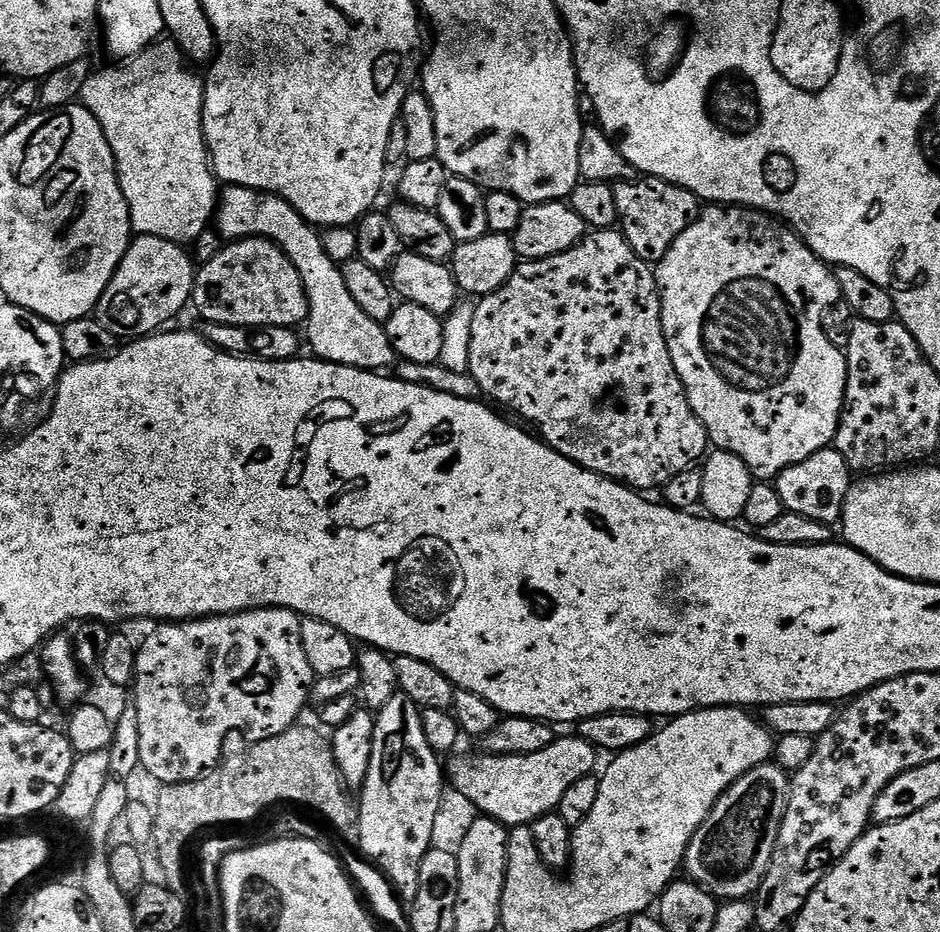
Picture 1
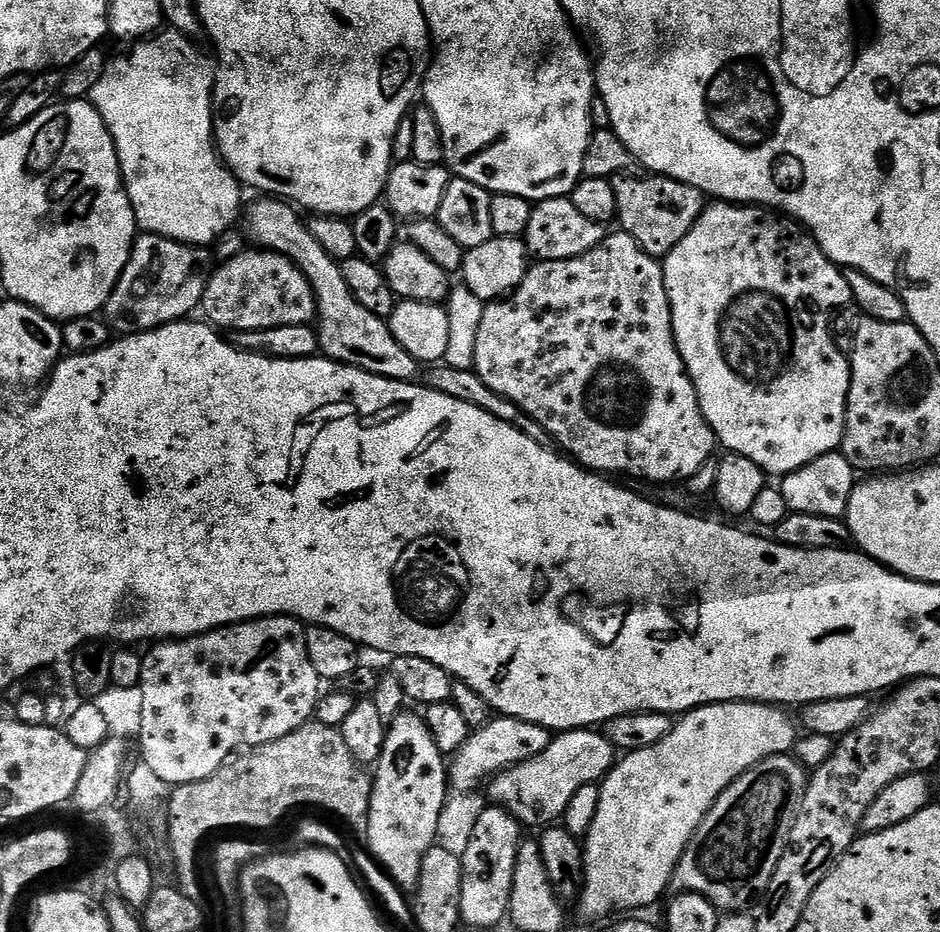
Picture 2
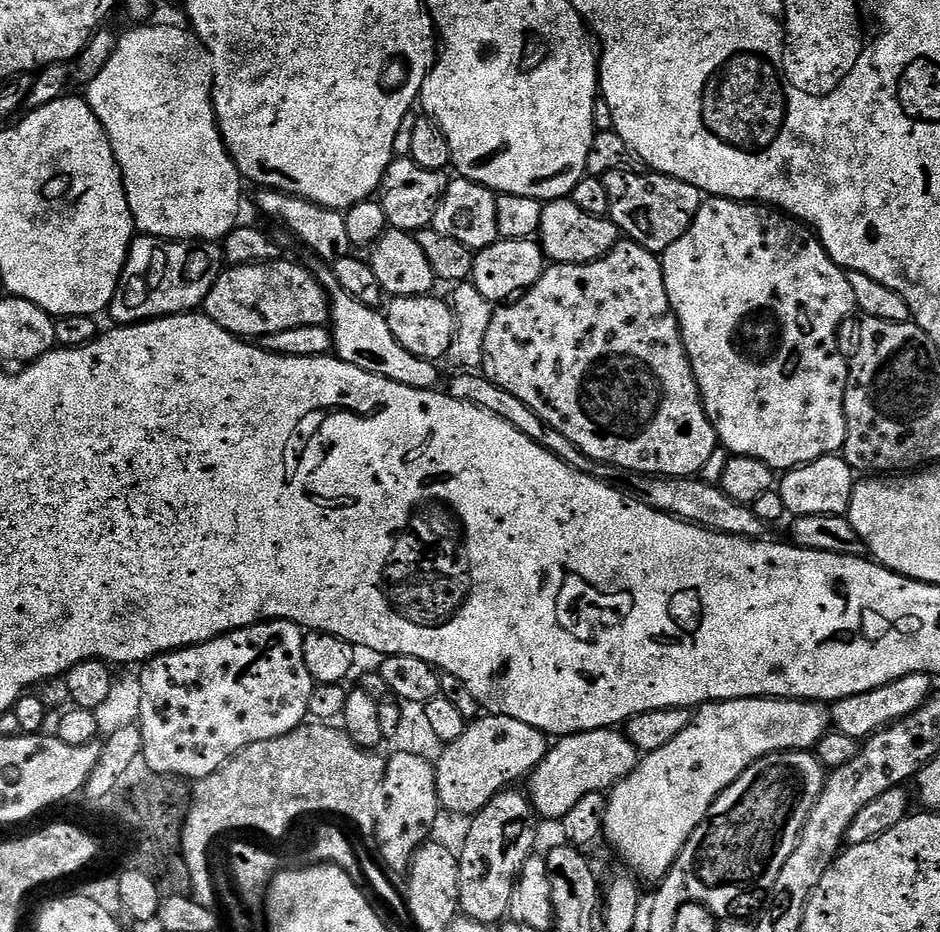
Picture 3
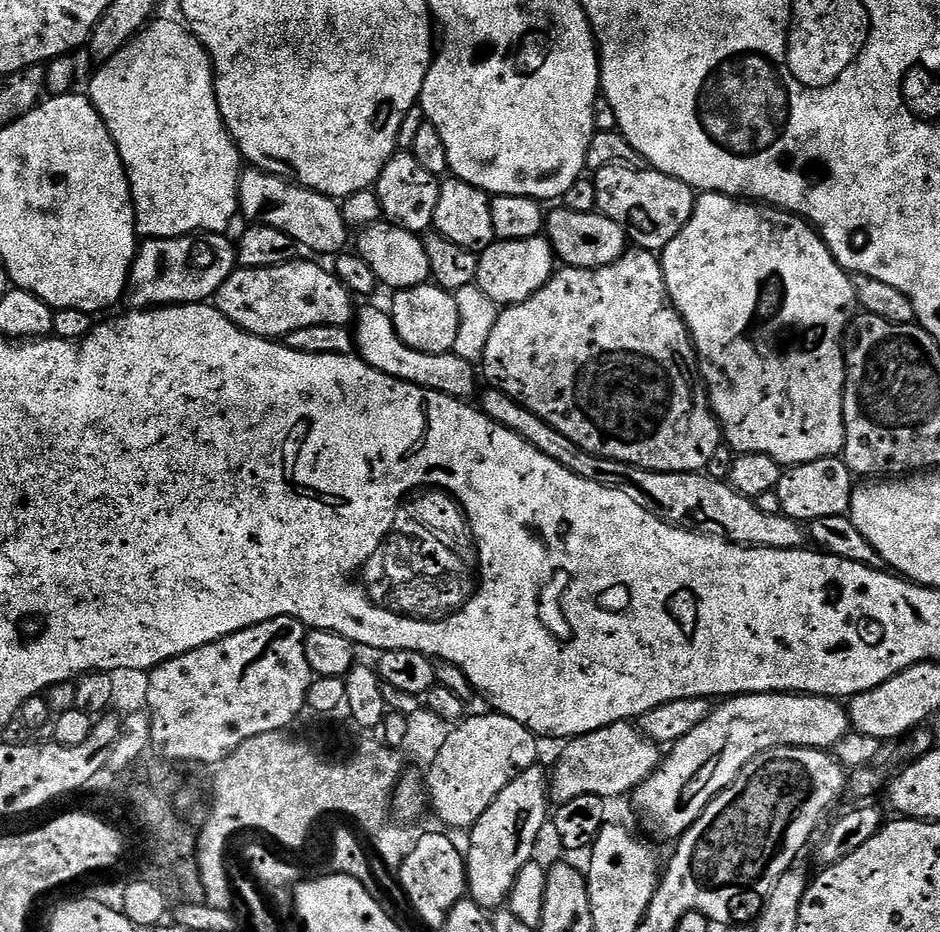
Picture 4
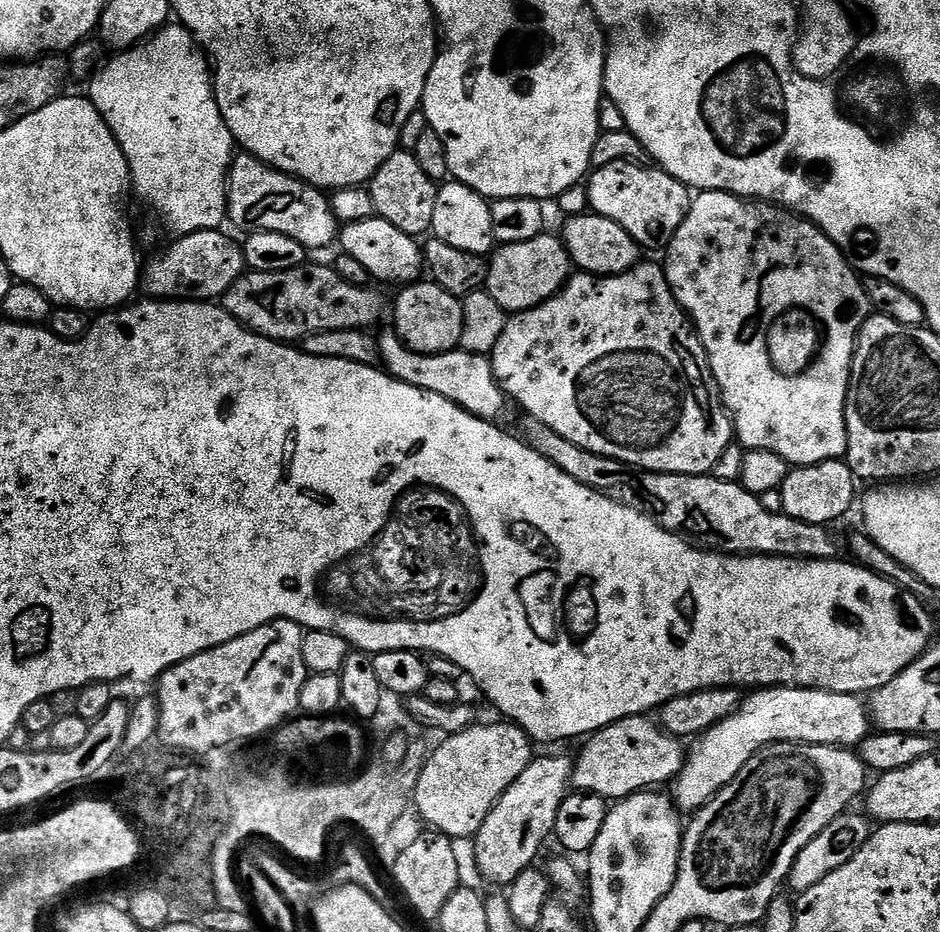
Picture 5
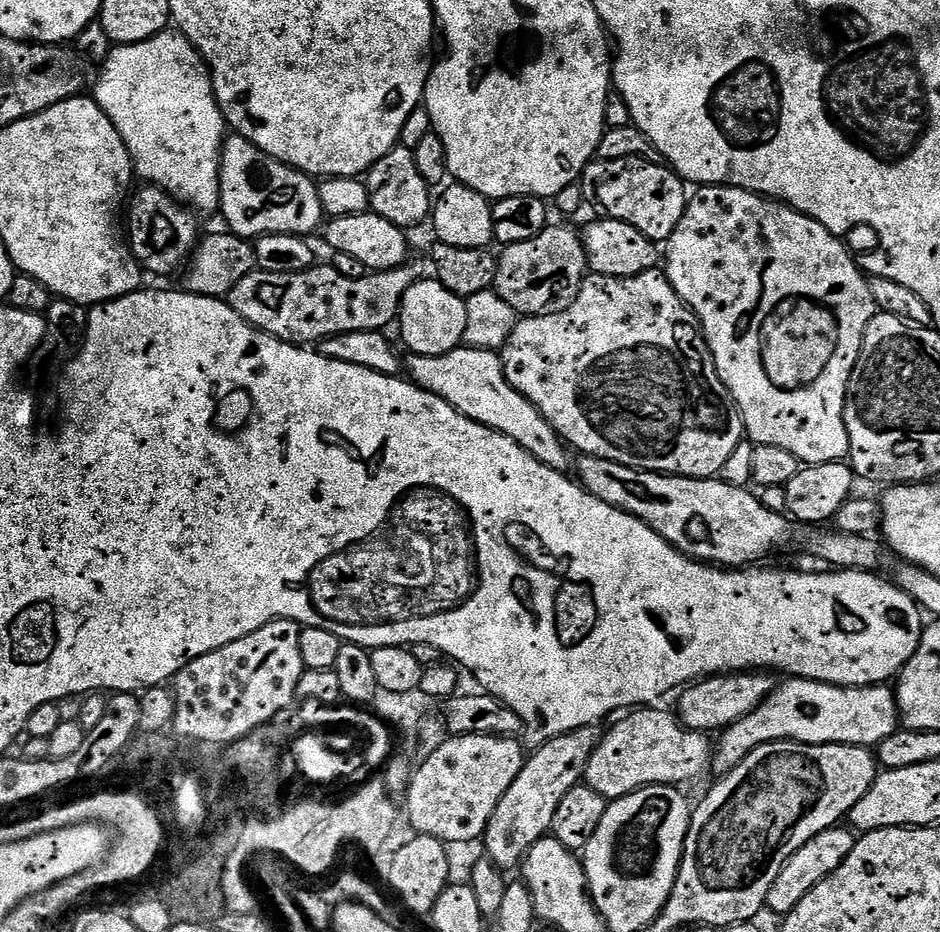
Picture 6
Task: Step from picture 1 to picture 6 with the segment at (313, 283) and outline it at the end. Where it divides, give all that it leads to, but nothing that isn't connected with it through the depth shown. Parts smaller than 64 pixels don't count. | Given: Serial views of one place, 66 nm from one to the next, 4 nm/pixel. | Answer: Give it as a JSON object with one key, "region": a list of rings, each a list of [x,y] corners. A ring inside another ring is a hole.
{"region":[[[461,346],[441,356],[409,355],[406,360],[406,376],[422,390],[454,406],[454,410],[458,410],[466,418],[514,438],[514,442],[518,442],[522,450],[526,450],[528,455],[538,458],[546,466],[557,470],[567,469],[567,464],[569,467],[569,449],[564,441],[548,425],[546,418],[538,414],[535,406],[510,386],[495,351]]]}

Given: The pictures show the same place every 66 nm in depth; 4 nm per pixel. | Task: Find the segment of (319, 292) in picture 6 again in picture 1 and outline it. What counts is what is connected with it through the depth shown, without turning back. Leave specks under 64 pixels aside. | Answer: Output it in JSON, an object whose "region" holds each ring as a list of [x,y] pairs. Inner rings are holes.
{"region":[[[260,236],[228,242],[223,246],[225,248],[217,256],[210,257],[204,265],[201,263],[196,273],[191,303],[194,308],[196,304],[197,310],[200,311],[201,321],[243,328],[257,328],[258,326],[296,328],[307,321],[308,295],[302,286],[302,278],[280,247]]]}

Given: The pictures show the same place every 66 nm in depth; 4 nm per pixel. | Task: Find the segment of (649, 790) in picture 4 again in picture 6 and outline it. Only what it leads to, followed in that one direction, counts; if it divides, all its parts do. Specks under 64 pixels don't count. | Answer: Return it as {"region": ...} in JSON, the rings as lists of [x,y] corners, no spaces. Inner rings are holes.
{"region":[[[789,679],[775,689],[772,695],[758,705],[746,718],[734,722],[724,729],[714,748],[711,757],[711,767],[717,768],[717,773],[723,774],[734,770],[758,746],[769,744],[775,740],[797,740],[799,744],[859,744],[875,746],[881,744],[890,734],[898,730],[900,714],[896,710],[896,693],[888,686],[869,686],[867,688],[839,688],[833,684],[823,684],[817,680]]]}

